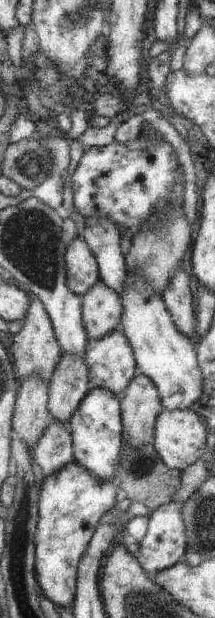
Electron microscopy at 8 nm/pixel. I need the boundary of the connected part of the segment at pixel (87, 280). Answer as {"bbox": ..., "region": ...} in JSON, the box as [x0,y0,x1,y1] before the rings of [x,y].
{"bbox":[66,237,101,297],"region":[[[77,237],[69,245],[66,263],[69,265],[70,287],[78,295],[84,297],[101,282],[101,264],[86,239]]]}

